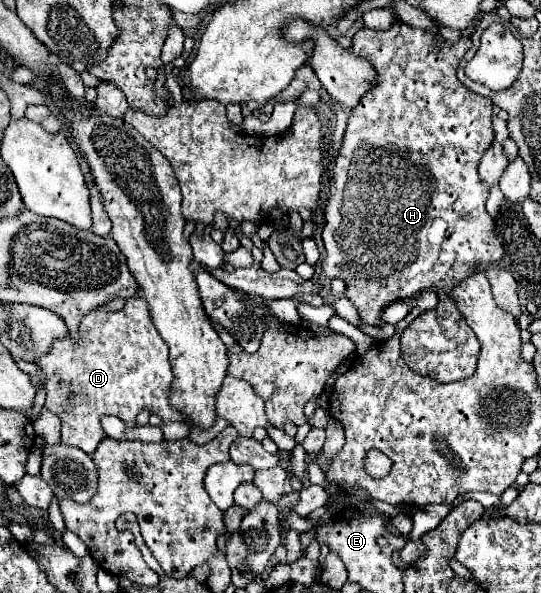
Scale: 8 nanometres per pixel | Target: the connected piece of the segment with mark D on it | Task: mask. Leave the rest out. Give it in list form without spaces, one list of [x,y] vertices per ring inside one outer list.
[[[143,298],[127,300],[119,312],[95,308],[79,324],[79,342],[73,346],[71,338],[57,340],[51,352],[37,360],[37,366],[45,374],[45,406],[61,418],[61,444],[65,446],[93,454],[105,438],[99,424],[103,414],[115,414],[127,424],[135,424],[137,412],[149,408],[149,412],[161,416],[165,422],[181,420],[181,414],[167,402],[173,380],[167,344],[153,328],[149,304]]]

